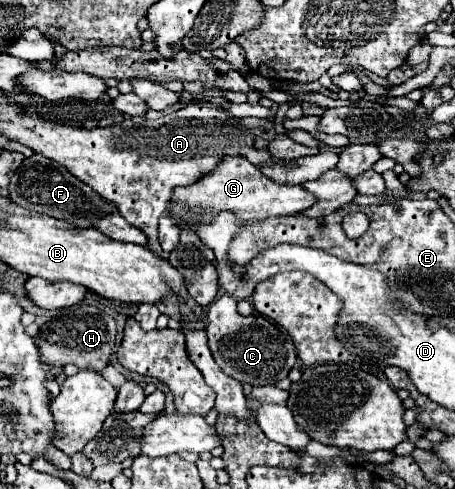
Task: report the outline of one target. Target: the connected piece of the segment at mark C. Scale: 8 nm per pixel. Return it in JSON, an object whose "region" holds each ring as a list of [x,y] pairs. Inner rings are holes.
{"region":[[[227,294],[219,296],[209,306],[205,332],[209,336],[209,350],[219,368],[239,382],[249,382],[253,386],[273,386],[279,380],[287,378],[297,360],[295,346],[289,346],[291,338],[283,336],[281,328],[269,324],[269,320],[265,320],[261,314],[241,316],[237,312],[237,300]]]}

